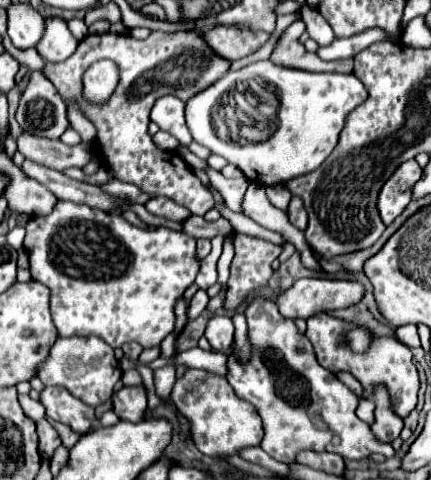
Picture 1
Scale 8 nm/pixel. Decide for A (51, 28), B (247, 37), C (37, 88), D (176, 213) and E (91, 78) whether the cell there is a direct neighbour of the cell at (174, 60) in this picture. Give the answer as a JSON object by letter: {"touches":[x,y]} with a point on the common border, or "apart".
{"A":{"touches":[67,58]},"B":{"touches":[211,48]},"C":{"touches":[55,87]},"D":{"touches":[174,202]},"E":{"touches":[112,91]}}

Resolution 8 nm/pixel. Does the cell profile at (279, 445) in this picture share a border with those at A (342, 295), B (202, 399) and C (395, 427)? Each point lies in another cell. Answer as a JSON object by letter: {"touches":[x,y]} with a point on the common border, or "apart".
{"A":{"touches":[280,313]},"B":{"touches":[250,404]},"C":{"touches":[376,436]}}

